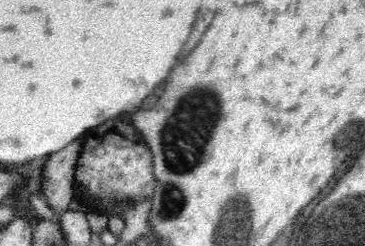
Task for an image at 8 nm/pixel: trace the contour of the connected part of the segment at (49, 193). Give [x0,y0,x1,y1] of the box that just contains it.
[42,141,80,209]

